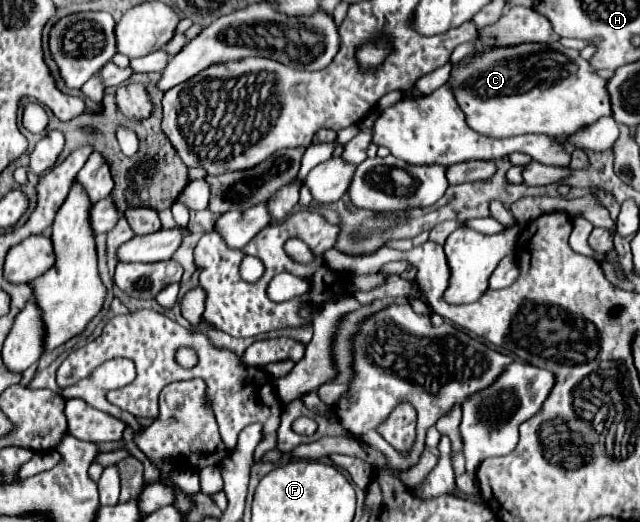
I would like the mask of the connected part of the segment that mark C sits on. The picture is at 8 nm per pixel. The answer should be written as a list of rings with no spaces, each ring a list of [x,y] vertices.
[[[560,42],[520,44],[512,48],[494,48],[482,52],[474,58],[468,58],[466,64],[454,64],[450,84],[458,104],[466,114],[470,128],[492,138],[510,138],[530,132],[550,136],[572,136],[574,132],[578,132],[578,128],[586,128],[586,124],[592,124],[602,116],[612,116],[610,94],[606,92],[608,78],[598,76],[590,62],[584,60],[578,50],[564,48]]]

